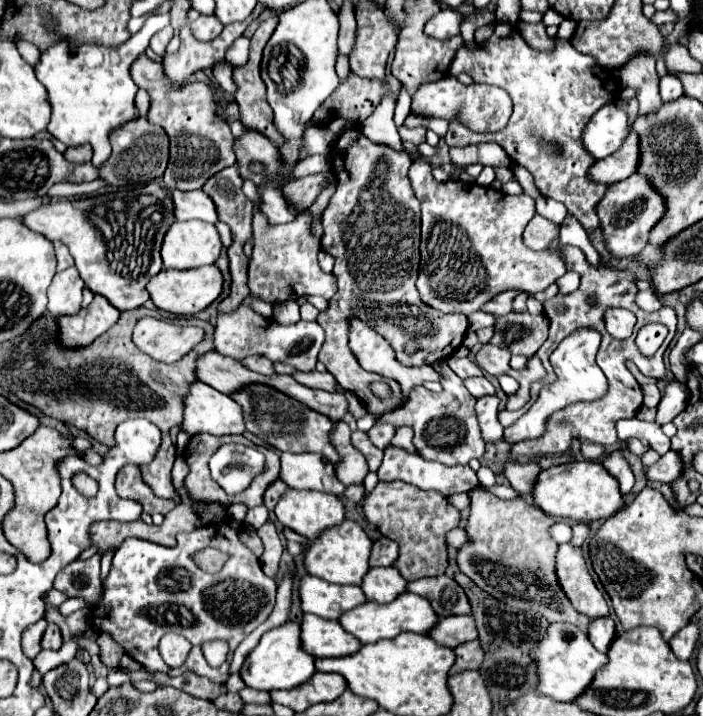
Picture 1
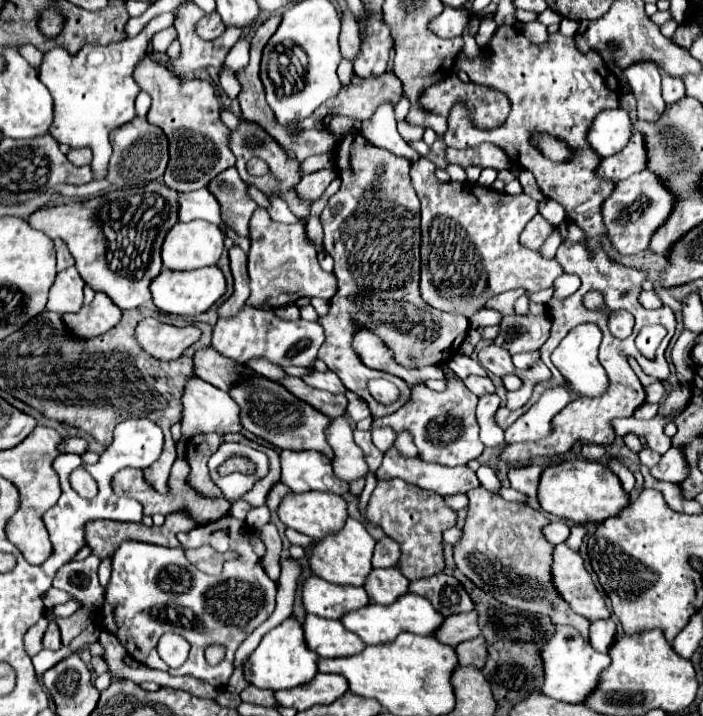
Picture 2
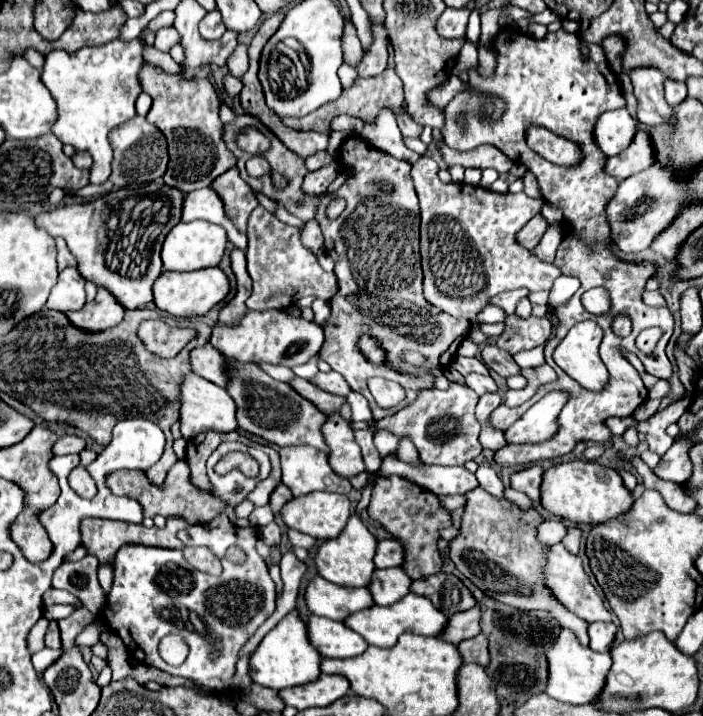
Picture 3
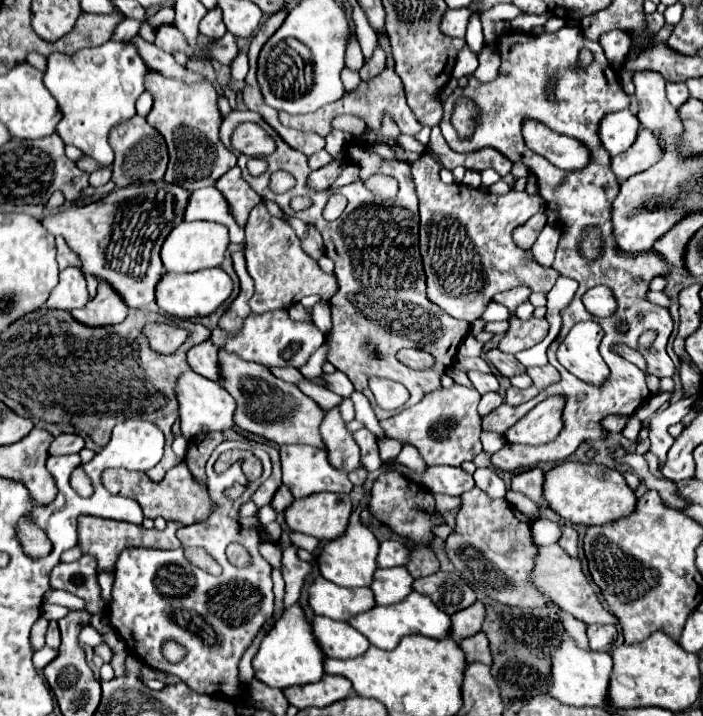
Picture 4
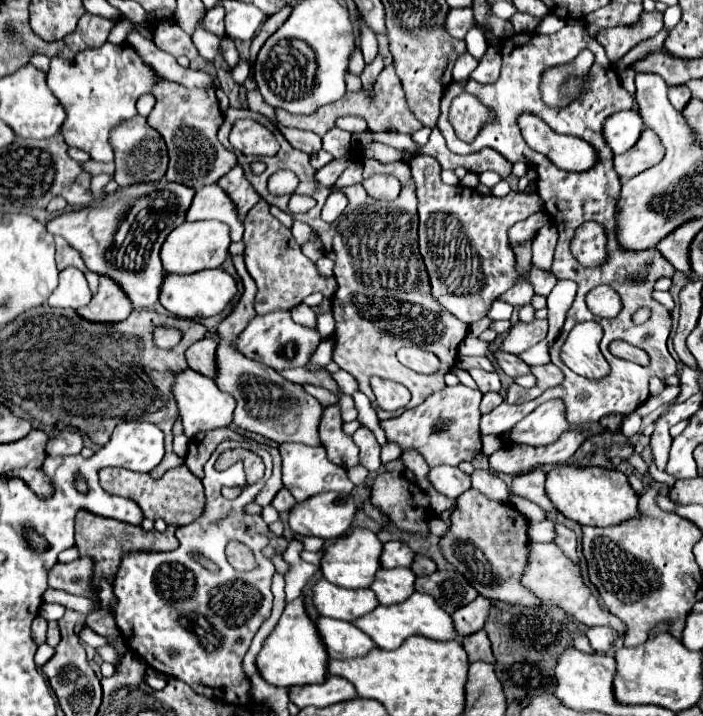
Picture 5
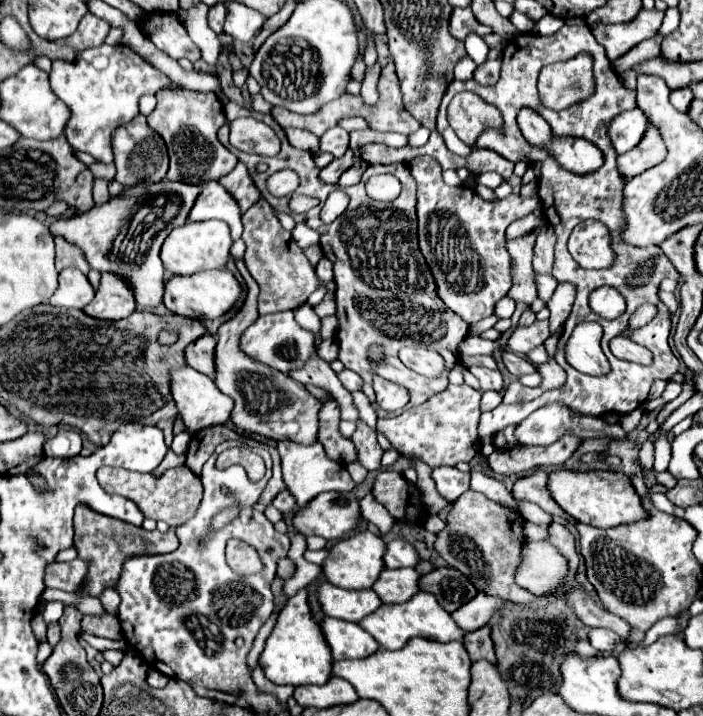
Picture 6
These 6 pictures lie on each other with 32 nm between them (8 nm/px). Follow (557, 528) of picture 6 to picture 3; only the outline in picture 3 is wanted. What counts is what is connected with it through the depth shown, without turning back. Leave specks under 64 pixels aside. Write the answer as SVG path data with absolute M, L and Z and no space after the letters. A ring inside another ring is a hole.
M568 526L568 532L566 532L566 536L562 538L562 544L564 544L564 548L566 548L570 554L578 554L580 530L578 530L576 526Z

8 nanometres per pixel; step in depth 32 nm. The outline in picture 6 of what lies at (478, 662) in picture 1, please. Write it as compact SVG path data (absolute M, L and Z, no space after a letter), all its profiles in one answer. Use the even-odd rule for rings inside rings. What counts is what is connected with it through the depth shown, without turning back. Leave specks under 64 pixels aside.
M482 626L474 632L468 632L462 642L464 642L472 662L488 660L488 662L496 664L496 652L494 652L494 642L490 638L490 626Z

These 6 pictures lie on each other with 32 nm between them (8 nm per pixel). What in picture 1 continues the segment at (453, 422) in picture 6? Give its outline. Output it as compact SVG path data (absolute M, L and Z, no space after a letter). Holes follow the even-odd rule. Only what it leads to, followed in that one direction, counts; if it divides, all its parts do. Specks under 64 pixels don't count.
M446 360L434 362L432 366L442 374L444 390L436 394L426 390L424 386L416 386L410 390L410 398L402 408L384 414L380 420L376 420L376 424L398 422L396 426L410 426L414 432L414 446L418 454L426 460L434 460L444 466L468 464L472 458L480 458L484 452L484 442L480 438L480 426L474 412L476 398L466 390L462 380L448 368Z

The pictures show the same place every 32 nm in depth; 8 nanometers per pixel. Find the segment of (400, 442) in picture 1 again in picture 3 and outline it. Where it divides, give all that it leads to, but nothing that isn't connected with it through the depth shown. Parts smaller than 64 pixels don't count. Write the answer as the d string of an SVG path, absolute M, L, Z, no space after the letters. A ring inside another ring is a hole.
M402 438L400 440L400 448L398 448L398 460L404 460L404 462L408 462L408 464L416 464L416 466L420 466L422 464L422 460L418 458L418 450L416 450L416 446L412 446L412 442L408 442L408 438Z

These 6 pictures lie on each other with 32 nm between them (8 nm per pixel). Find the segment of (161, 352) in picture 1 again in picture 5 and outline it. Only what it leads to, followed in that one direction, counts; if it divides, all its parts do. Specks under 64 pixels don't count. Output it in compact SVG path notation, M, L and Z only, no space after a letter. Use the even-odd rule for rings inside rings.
M156 328L154 342L160 348L172 348L176 346L176 342L180 342L180 332L174 328Z

